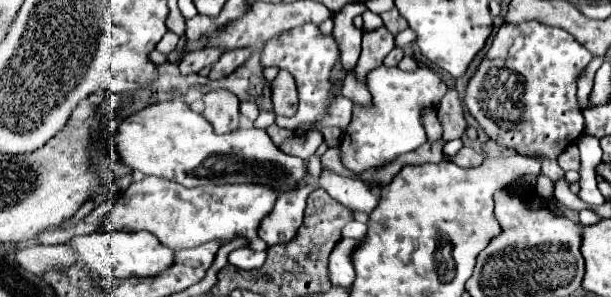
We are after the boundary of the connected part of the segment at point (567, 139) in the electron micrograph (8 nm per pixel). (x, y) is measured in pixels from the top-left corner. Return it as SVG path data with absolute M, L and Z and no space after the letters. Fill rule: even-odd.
M503 21L499 27L491 49L481 61L477 73L467 85L465 105L475 117L475 121L485 129L485 133L499 145L517 151L519 155L535 155L539 157L543 169L551 181L563 177L563 169L557 165L557 155L571 145L583 133L583 115L577 107L577 75L591 61L591 53L577 43L573 35L563 29L549 27L539 21L521 21L509 23Z

